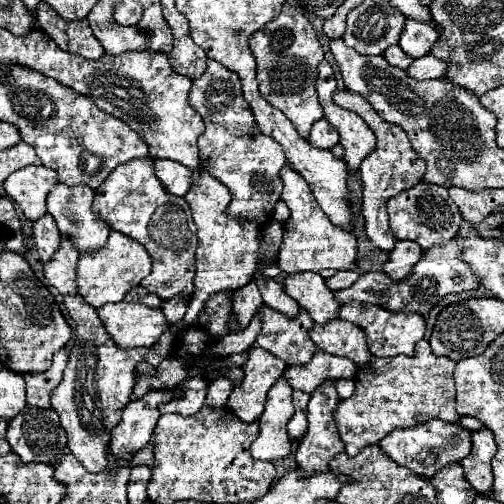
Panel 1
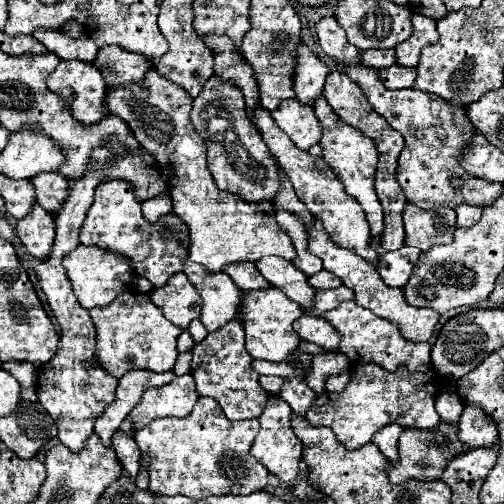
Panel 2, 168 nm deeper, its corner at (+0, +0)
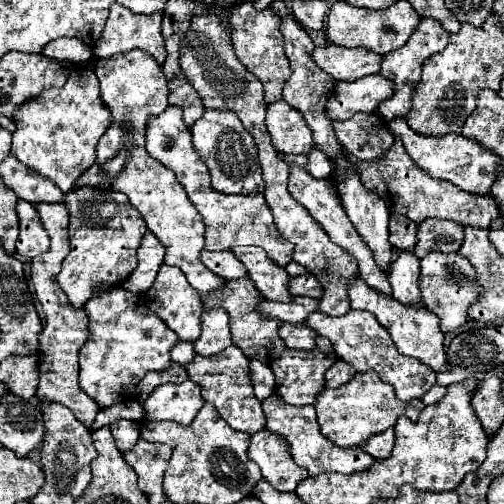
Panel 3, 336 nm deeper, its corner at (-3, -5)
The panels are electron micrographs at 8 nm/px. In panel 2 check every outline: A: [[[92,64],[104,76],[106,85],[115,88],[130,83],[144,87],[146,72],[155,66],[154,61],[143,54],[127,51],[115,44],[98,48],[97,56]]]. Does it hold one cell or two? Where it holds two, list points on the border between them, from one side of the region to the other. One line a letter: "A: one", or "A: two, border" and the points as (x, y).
A: one

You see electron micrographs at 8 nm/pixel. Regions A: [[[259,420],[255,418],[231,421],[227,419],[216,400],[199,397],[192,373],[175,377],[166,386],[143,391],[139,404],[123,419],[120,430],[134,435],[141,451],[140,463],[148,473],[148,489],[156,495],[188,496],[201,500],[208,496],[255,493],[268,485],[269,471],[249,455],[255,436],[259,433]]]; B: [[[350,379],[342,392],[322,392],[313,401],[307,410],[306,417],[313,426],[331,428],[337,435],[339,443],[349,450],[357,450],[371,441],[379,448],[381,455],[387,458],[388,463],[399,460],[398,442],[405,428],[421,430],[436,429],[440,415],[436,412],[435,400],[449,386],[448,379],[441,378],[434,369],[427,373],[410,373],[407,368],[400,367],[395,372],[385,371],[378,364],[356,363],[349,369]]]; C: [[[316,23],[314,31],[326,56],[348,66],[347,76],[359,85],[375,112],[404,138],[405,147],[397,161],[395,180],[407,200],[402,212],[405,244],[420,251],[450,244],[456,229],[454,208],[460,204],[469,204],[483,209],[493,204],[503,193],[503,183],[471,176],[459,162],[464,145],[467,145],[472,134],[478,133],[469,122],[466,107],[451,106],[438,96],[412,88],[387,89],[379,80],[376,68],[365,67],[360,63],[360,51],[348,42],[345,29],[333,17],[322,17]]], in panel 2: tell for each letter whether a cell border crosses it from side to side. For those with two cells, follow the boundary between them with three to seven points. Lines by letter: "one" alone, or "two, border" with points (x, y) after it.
A: two, border (200, 397), (187, 415), (182, 417), (156, 417), (141, 427), (134, 435)
B: two, border (404, 428), (398, 423), (384, 425), (370, 440)
C: two, border (407, 202), (414, 203), (425, 210), (432, 210), (440, 204), (453, 209)

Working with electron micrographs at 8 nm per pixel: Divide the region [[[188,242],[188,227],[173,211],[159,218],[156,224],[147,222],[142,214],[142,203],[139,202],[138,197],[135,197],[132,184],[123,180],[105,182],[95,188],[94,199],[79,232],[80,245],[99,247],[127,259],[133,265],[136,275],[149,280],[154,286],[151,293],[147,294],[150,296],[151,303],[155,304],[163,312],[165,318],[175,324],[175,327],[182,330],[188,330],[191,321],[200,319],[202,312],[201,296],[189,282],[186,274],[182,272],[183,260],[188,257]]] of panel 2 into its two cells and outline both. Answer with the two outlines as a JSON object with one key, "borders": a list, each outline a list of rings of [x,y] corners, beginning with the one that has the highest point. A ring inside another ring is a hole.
{"borders":[[[[113,180],[99,184],[79,232],[82,246],[94,246],[119,254],[133,265],[136,275],[149,280],[154,288],[183,271],[183,260],[188,257],[189,231],[181,217],[170,212],[151,224],[142,214],[142,203],[135,197],[131,183]]],[[[182,271],[171,276],[165,286],[152,288],[147,295],[175,327],[188,330],[191,321],[200,319],[201,296]]]]}

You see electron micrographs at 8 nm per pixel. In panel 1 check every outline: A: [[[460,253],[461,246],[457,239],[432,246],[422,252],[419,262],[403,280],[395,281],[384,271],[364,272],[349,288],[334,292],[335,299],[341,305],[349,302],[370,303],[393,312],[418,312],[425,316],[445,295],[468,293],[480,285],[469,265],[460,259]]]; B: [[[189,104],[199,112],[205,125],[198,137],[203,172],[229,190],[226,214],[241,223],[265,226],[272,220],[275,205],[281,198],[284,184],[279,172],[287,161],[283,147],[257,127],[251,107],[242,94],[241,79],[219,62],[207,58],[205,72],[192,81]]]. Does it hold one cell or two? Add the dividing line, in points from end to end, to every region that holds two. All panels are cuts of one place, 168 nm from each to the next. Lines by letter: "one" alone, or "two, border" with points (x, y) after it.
A: one
B: one

